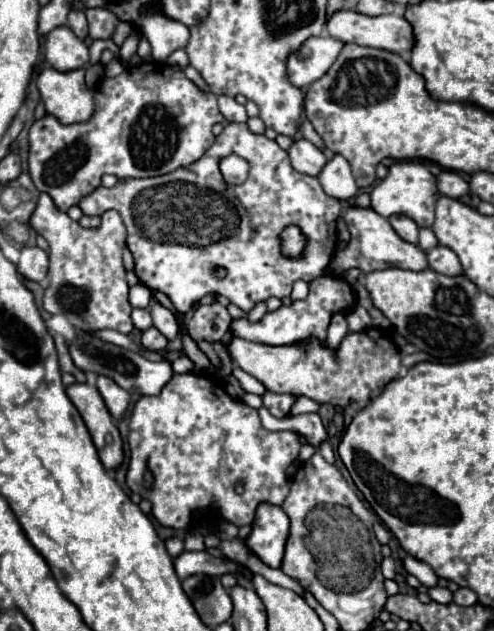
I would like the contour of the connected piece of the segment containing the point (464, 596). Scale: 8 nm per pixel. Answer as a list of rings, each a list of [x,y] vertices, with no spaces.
[[[460,587],[460,589],[454,593],[454,603],[456,603],[456,605],[468,607],[468,605],[474,605],[476,601],[478,601],[476,593],[474,593],[472,589],[468,589],[468,587]]]

